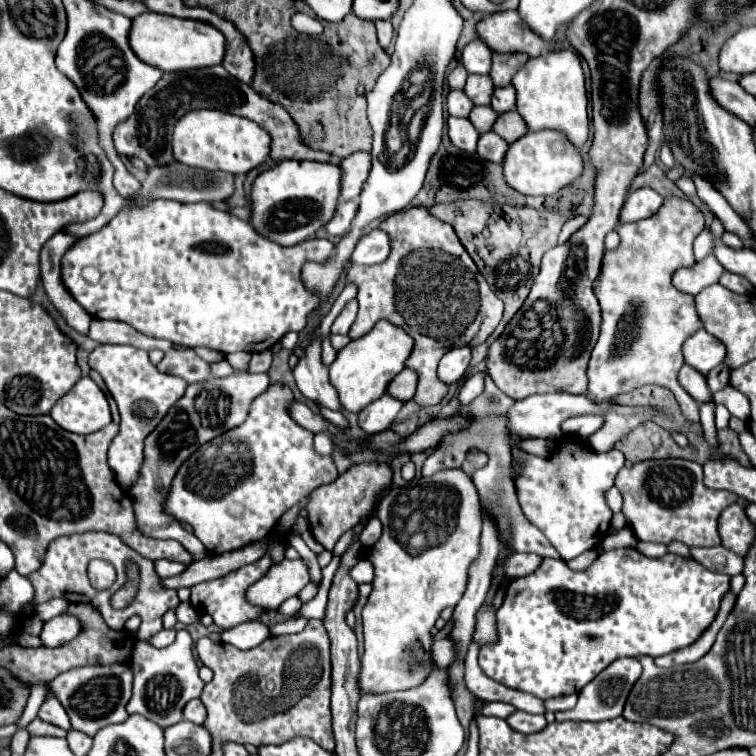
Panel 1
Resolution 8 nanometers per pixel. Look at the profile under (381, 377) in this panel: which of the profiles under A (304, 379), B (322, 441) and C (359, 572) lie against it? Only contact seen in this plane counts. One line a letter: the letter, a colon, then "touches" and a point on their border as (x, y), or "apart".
A: touches (334, 389)
B: apart
C: apart

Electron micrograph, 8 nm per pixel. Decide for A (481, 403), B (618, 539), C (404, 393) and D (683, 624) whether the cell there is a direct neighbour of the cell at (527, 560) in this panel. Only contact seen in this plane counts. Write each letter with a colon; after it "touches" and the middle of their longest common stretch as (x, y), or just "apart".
A: touches (528, 552)
B: apart
C: apart
D: touches (527, 573)

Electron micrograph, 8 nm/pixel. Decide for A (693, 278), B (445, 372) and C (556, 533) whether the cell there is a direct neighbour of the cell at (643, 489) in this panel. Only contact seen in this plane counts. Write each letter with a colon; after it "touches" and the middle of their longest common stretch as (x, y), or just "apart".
A: apart
B: apart
C: touches (618, 472)

